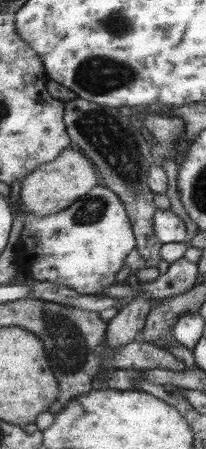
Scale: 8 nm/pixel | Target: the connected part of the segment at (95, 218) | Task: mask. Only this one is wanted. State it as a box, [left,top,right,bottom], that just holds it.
[18,183,137,295]

